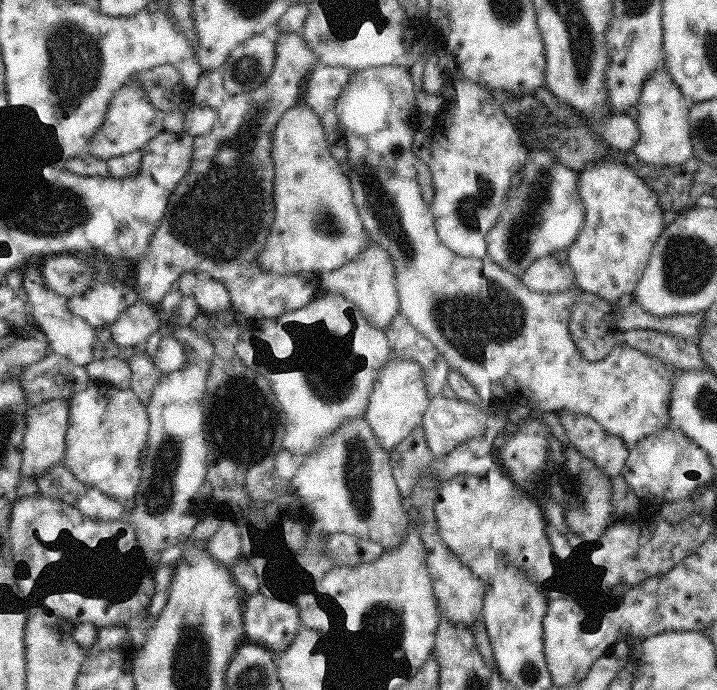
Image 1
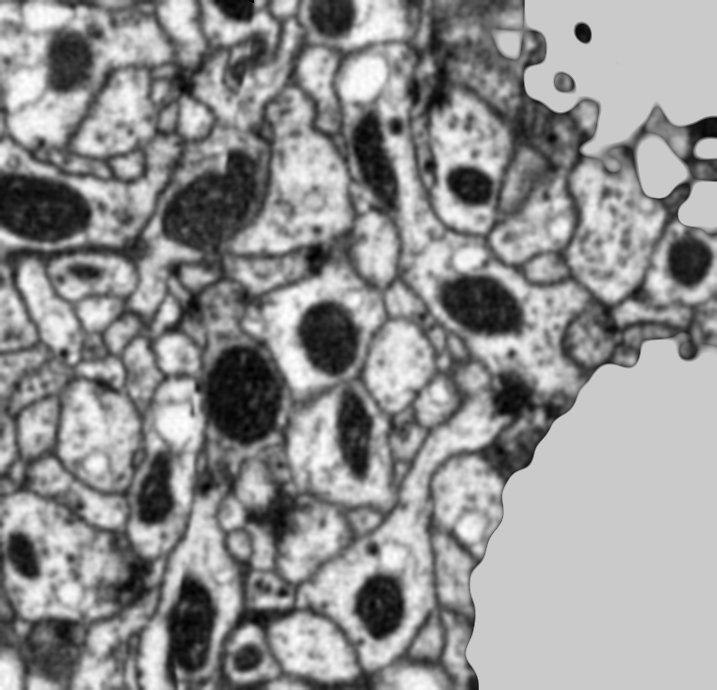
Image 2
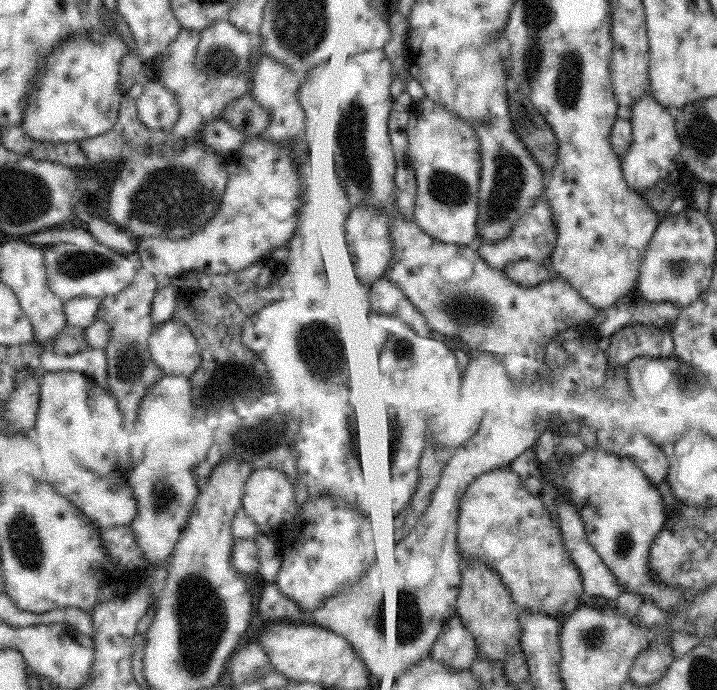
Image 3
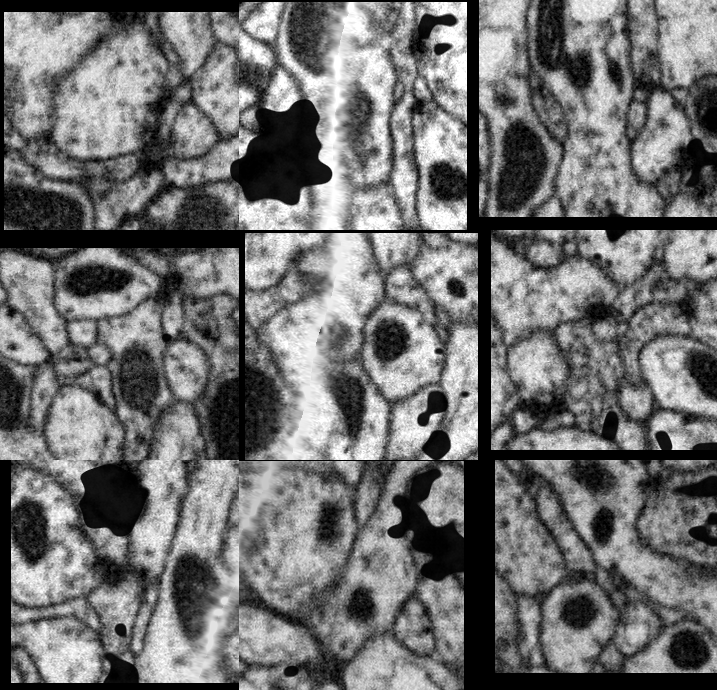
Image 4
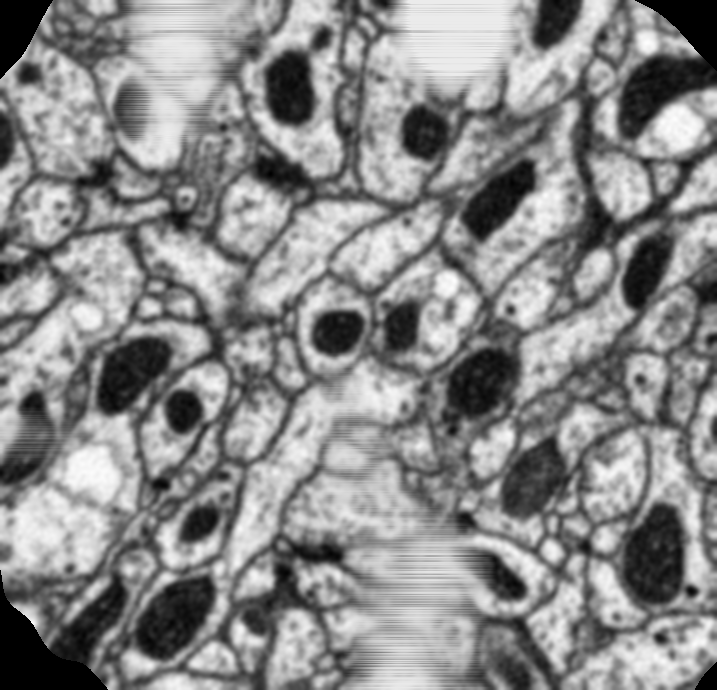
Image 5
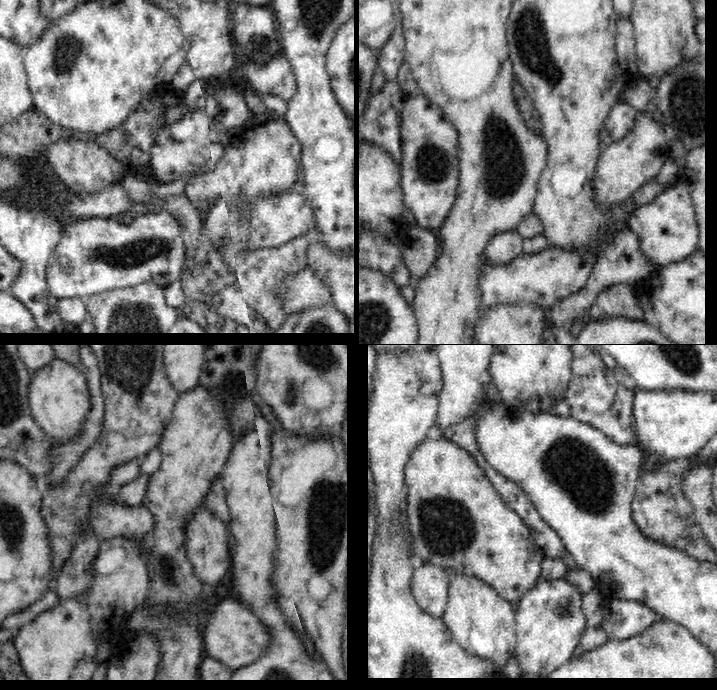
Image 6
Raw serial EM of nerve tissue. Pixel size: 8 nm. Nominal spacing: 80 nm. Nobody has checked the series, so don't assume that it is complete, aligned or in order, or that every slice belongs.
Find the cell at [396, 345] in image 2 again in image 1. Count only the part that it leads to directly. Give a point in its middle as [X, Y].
[399, 400]

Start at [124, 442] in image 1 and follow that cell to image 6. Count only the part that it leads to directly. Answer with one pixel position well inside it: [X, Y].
[59, 398]

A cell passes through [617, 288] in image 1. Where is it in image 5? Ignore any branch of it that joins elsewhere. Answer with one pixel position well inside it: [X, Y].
[11, 421]

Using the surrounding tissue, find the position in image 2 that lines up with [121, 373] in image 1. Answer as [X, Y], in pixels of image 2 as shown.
[119, 374]

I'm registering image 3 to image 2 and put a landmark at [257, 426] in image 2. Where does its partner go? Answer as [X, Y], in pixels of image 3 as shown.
[269, 441]

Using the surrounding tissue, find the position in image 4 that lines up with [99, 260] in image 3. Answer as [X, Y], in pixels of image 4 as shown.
[106, 279]

